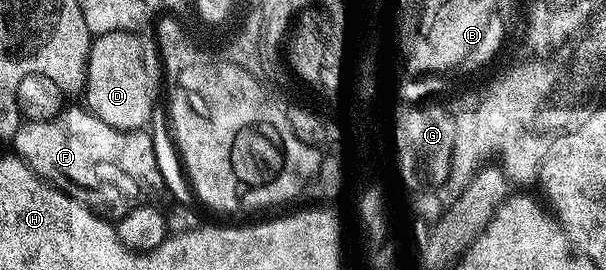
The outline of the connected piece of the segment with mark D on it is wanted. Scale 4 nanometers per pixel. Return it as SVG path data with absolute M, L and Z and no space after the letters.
M132 31L99 34L89 44L82 65L83 104L88 112L102 119L102 123L125 131L140 131L152 113L148 65L144 62L144 49L134 34Z

